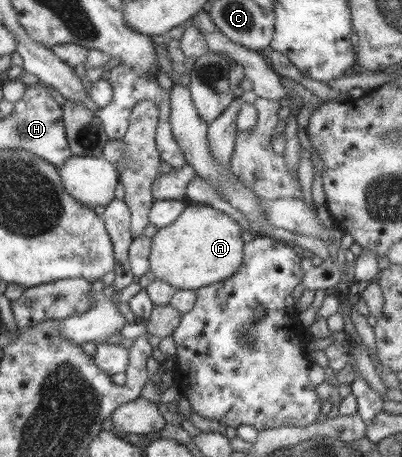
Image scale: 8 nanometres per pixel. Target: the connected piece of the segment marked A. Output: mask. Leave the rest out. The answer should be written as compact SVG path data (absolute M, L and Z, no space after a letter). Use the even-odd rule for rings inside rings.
M199 203L187 206L176 219L156 230L150 239L149 270L154 278L174 287L198 290L231 277L242 263L242 228L226 213Z

